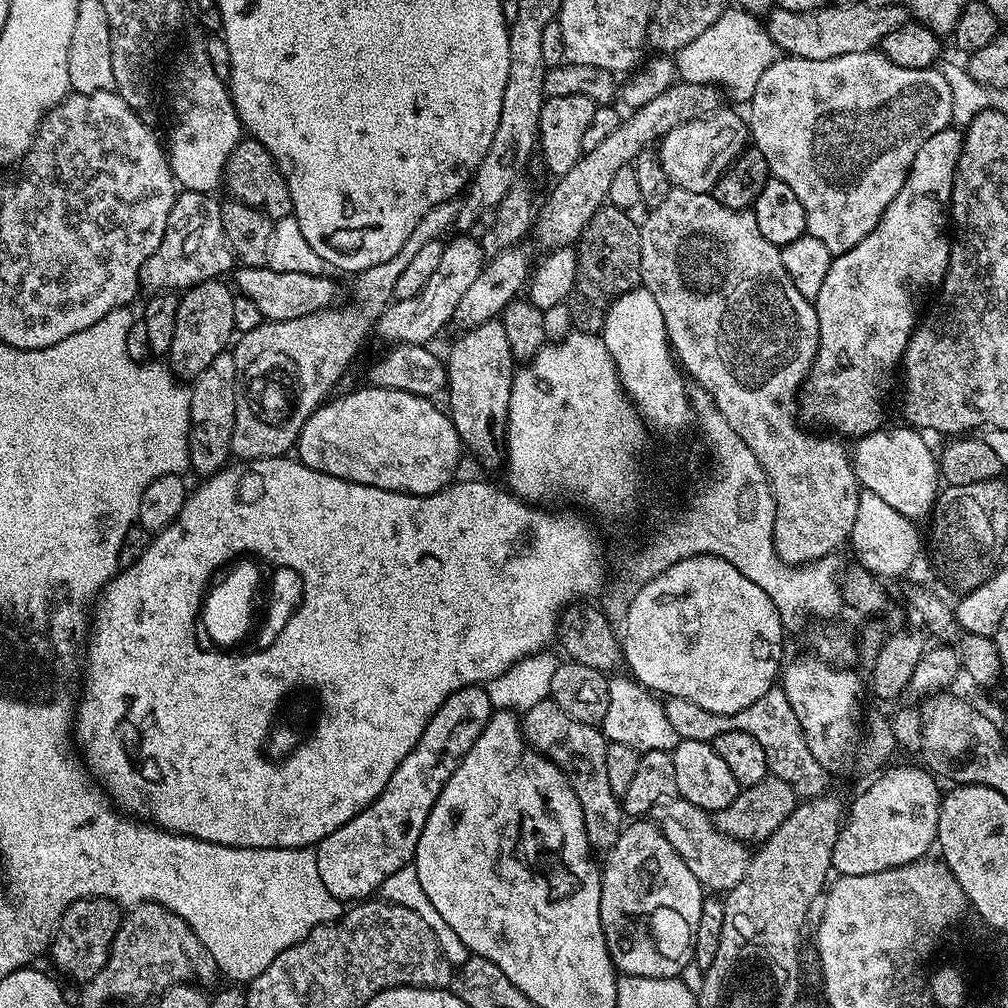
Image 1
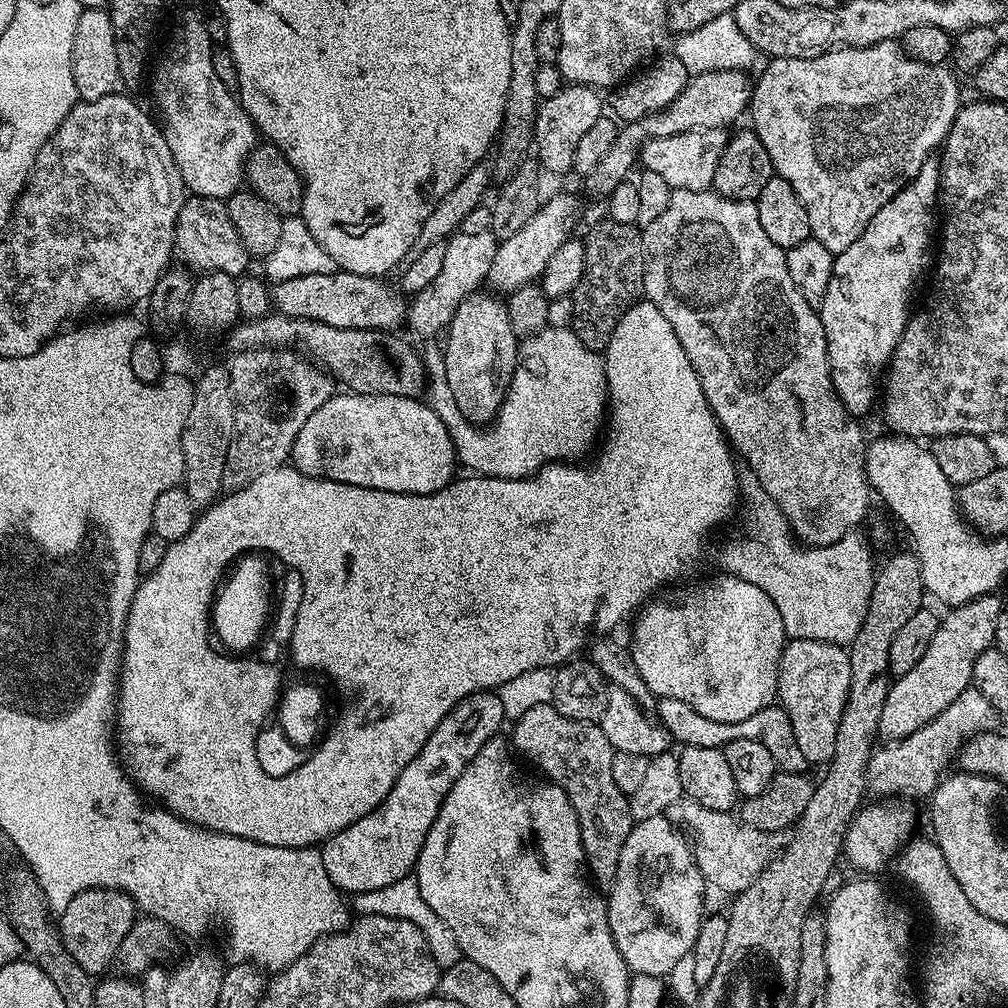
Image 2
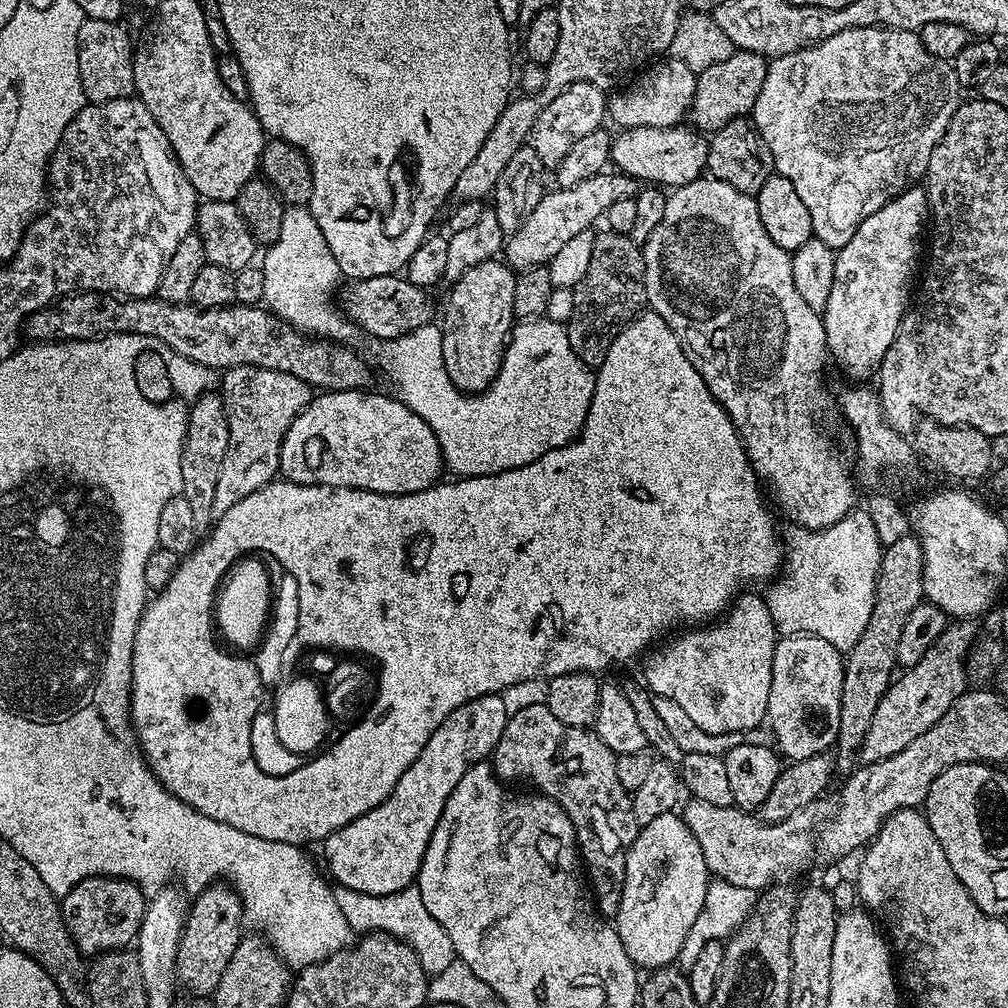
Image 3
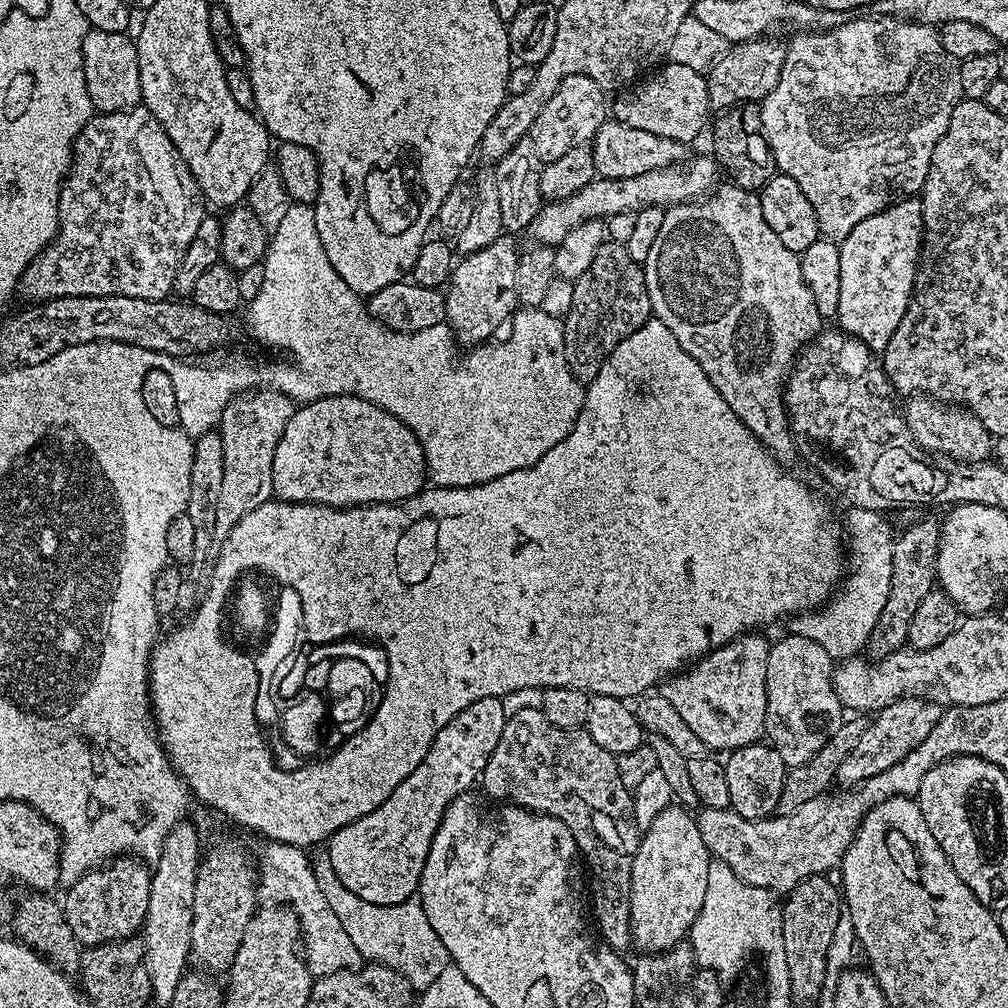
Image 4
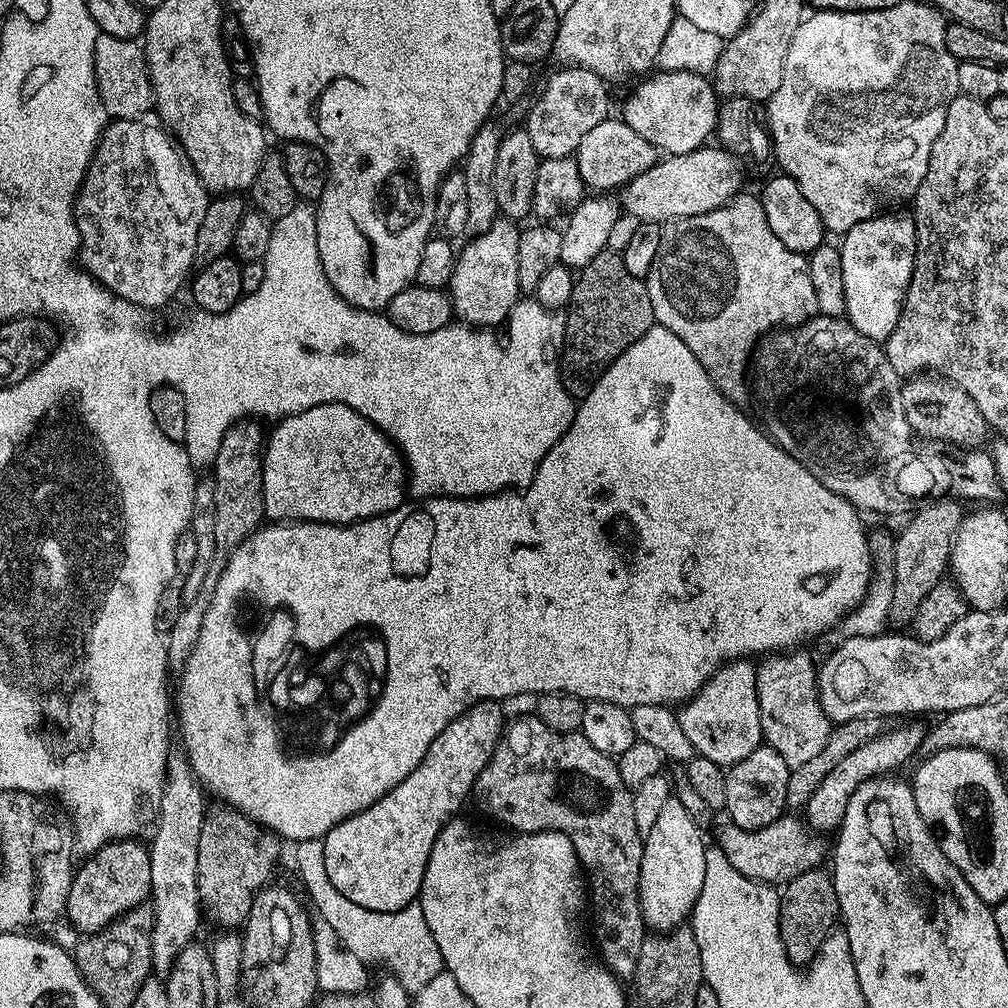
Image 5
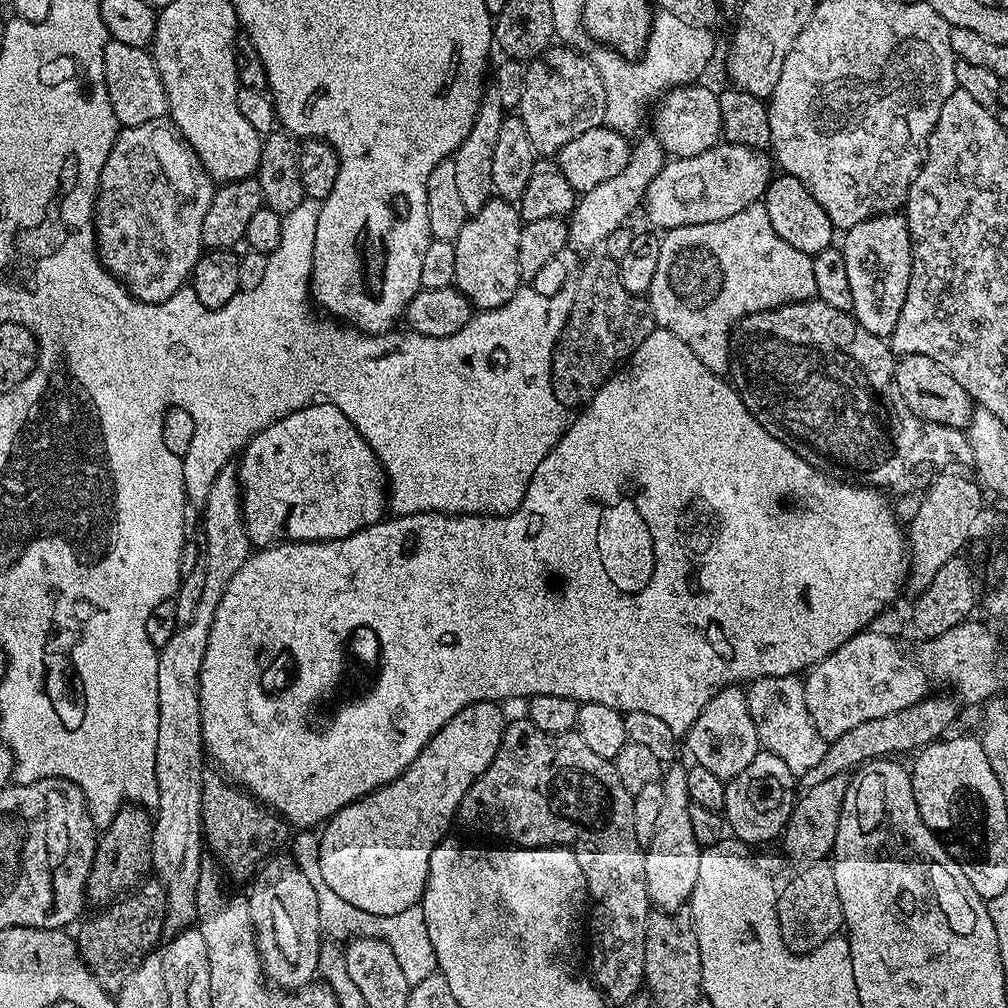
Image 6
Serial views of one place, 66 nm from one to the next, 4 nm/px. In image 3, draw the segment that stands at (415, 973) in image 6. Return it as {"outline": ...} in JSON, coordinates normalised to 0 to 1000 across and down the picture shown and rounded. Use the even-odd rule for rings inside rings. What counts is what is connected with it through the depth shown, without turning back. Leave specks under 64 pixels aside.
{"outline":[[[334,880],[332,886],[335,903],[339,903],[339,911],[347,915],[350,926],[384,925],[386,929],[400,933],[411,942],[419,962],[425,965],[426,969],[438,966],[448,952],[453,951],[452,943],[442,923],[438,923],[438,919],[431,915],[431,907],[423,903],[423,895],[419,895],[416,880],[400,881],[382,889],[359,887],[355,883],[338,880]]]}

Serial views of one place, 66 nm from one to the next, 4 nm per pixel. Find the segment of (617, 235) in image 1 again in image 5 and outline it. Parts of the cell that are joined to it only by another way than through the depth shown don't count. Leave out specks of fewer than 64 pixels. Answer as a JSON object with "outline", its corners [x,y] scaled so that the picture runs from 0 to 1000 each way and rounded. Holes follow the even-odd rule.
{"outline":[[[604,248],[595,250],[589,260],[574,267],[567,283],[567,297],[562,303],[563,310],[556,371],[560,386],[571,395],[578,394],[621,343],[633,339],[633,335],[651,321],[642,281],[621,268],[616,251]]]}

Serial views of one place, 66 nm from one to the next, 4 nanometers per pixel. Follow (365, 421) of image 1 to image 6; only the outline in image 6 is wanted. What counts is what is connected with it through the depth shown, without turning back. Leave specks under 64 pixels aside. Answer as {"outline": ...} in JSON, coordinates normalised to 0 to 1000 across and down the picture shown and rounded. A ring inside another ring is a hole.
{"outline":[[[309,401],[272,419],[242,445],[236,462],[238,495],[247,537],[255,545],[283,538],[338,536],[383,512],[383,469],[371,446],[330,401]]]}

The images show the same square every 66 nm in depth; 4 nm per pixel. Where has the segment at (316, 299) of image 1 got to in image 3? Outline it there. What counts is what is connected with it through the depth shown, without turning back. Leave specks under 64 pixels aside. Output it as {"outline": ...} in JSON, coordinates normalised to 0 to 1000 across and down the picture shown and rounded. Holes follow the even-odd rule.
{"outline":[[[397,272],[372,274],[362,278],[345,278],[335,290],[338,302],[336,305],[340,313],[356,328],[358,325],[359,328],[374,333],[377,339],[394,337],[397,333],[406,332],[426,320],[430,313],[429,306],[425,303],[425,293],[422,287],[411,284]]]}

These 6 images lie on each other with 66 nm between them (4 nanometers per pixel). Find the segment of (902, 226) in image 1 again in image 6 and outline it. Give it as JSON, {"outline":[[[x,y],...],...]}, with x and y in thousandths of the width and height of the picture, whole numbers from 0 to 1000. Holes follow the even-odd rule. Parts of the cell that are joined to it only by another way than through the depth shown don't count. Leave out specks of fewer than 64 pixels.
{"outline":[[[886,208],[866,214],[859,220],[836,231],[837,242],[832,243],[835,260],[839,264],[839,286],[843,288],[841,310],[849,322],[863,335],[881,338],[895,315],[895,304],[899,304],[899,292],[903,292],[903,280],[907,272],[907,236],[905,219],[900,213],[892,214]]]}

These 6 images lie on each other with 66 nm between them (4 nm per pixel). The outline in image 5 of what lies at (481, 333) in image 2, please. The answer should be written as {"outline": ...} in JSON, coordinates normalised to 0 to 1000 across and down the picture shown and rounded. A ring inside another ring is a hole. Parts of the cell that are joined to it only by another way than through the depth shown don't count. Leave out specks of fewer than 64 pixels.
{"outline":[[[493,216],[486,228],[471,231],[468,239],[455,247],[446,283],[449,311],[464,323],[499,322],[508,306],[517,297],[514,280],[514,236],[517,227],[513,219]]]}

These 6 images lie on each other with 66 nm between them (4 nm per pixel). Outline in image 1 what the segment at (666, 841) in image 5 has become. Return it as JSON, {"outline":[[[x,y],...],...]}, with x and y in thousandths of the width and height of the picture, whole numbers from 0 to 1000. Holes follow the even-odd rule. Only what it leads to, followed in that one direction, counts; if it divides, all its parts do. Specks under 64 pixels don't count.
{"outline":[[[643,812],[628,813],[616,824],[611,838],[602,842],[600,849],[603,850],[597,853],[597,868],[595,870],[595,910],[597,911],[597,923],[601,931],[601,938],[608,956],[620,968],[640,968],[641,970],[653,970],[654,972],[665,972],[674,969],[676,967],[675,963],[682,956],[686,957],[688,955],[687,939],[690,934],[692,911],[696,907],[696,895],[700,888],[699,882],[692,875],[692,871],[688,871],[688,867],[685,867],[685,859],[681,859],[681,855],[677,855],[673,843],[669,843],[669,839],[665,839],[665,835],[661,835],[659,824],[655,822],[654,817]]]}

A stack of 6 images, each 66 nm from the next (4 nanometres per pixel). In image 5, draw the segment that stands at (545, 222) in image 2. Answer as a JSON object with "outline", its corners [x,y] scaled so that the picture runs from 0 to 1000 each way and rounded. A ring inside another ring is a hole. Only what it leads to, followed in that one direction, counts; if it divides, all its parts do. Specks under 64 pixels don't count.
{"outline":[[[699,145],[685,153],[660,154],[652,158],[651,162],[619,184],[618,209],[636,220],[666,220],[685,216],[688,212],[700,212],[722,202],[737,188],[734,186],[738,183],[739,168],[721,147],[706,146]]]}

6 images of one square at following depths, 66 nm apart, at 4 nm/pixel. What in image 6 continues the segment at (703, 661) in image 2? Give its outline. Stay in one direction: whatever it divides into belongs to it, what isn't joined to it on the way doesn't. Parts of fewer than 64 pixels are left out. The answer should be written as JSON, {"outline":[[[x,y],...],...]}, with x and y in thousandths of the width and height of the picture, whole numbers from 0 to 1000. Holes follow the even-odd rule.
{"outline":[[[734,681],[718,683],[704,692],[704,696],[692,708],[688,720],[681,727],[683,734],[683,746],[689,757],[700,760],[704,768],[712,768],[716,775],[724,775],[744,756],[750,747],[755,745],[754,733],[748,724],[748,716],[742,707],[742,692],[739,684]]]}

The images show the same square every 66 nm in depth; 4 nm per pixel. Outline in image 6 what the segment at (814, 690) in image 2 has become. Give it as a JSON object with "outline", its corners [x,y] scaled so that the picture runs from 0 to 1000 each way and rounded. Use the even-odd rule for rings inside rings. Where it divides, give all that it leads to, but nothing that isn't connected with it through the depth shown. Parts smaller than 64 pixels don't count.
{"outline":[[[793,670],[761,671],[745,676],[741,680],[742,707],[748,716],[748,724],[754,733],[757,745],[772,748],[780,760],[784,760],[786,769],[793,772],[800,764],[812,760],[819,748],[821,738],[812,728],[808,716],[804,712],[804,704],[800,704],[800,688],[798,676]]]}

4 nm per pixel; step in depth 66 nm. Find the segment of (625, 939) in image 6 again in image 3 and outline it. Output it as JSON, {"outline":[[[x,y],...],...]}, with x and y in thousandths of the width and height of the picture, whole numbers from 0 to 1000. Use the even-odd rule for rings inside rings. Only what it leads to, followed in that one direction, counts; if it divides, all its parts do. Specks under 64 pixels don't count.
{"outline":[[[543,697],[524,698],[507,707],[502,716],[502,724],[498,724],[498,732],[494,732],[494,740],[486,751],[488,765],[497,776],[504,774],[521,774],[529,778],[531,785],[538,790],[544,790],[554,800],[558,800],[560,807],[571,824],[571,836],[577,857],[583,860],[581,873],[587,876],[586,888],[589,890],[589,900],[600,911],[610,910],[617,895],[617,879],[621,869],[621,851],[618,846],[622,843],[631,830],[633,818],[627,803],[627,791],[613,776],[611,763],[612,747],[597,736],[590,725],[573,720],[562,720],[562,716],[554,716],[550,708],[546,708]]]}

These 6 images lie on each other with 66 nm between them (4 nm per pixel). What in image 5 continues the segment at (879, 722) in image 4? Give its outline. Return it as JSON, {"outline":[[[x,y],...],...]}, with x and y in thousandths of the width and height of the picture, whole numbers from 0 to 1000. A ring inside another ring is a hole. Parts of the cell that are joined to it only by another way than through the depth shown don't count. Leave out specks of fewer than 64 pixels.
{"outline":[[[897,716],[894,717],[897,718],[894,722],[882,721],[874,726],[866,734],[859,736],[859,740],[853,740],[851,744],[847,744],[847,748],[835,752],[835,756],[831,756],[831,760],[827,760],[827,764],[823,764],[823,768],[815,772],[812,784],[804,788],[804,796],[796,803],[797,813],[807,826],[828,826],[837,813],[841,793],[847,788],[847,784],[851,784],[851,780],[855,780],[855,776],[888,767],[890,765],[888,762],[895,761],[905,749],[913,746],[919,725],[918,719],[901,717],[905,716]]]}

